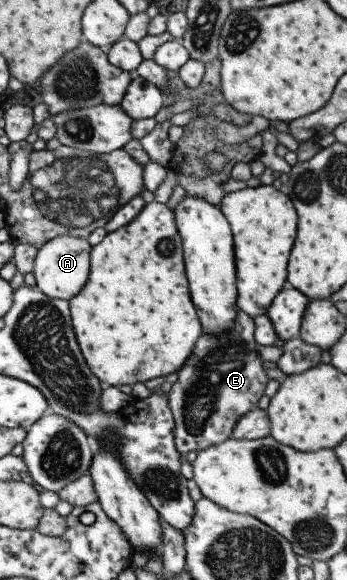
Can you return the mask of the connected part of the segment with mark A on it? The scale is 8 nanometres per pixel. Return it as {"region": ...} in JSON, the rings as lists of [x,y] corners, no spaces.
{"region":[[[55,236],[43,244],[37,251],[32,265],[32,274],[37,285],[47,297],[57,300],[71,300],[80,292],[87,281],[90,261],[90,249],[86,238],[75,236]]]}

